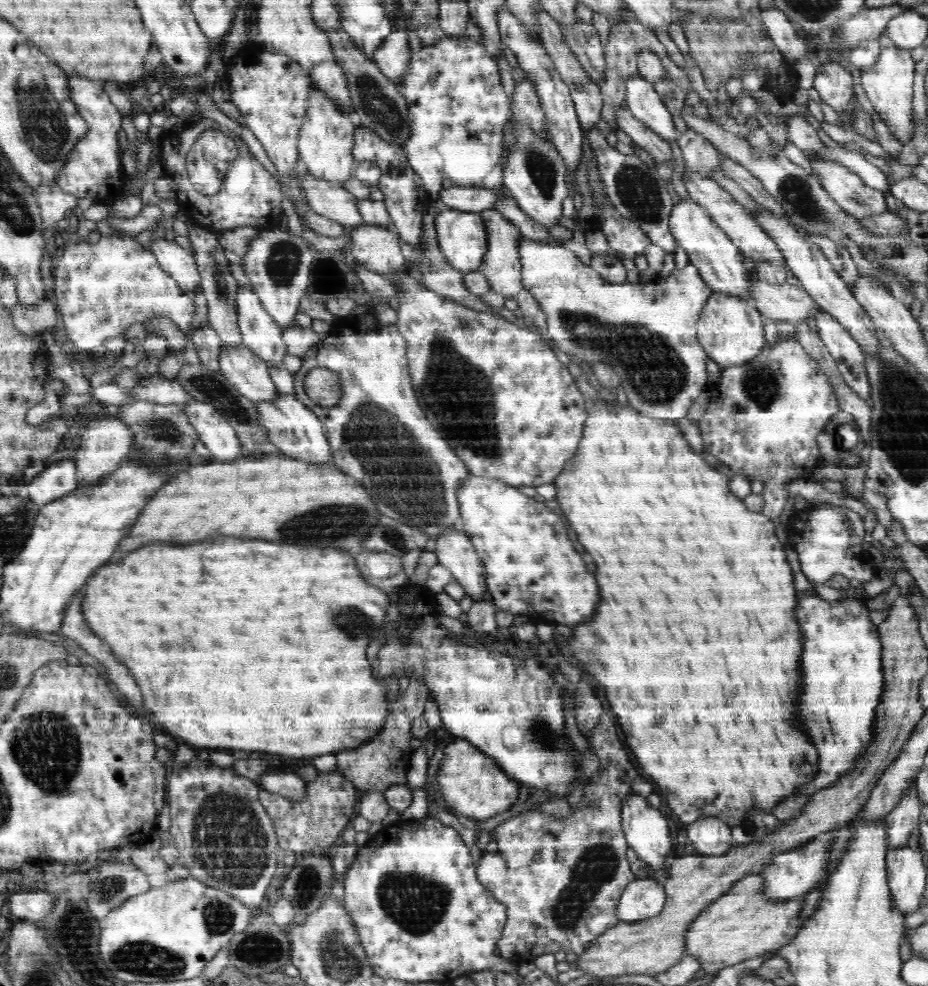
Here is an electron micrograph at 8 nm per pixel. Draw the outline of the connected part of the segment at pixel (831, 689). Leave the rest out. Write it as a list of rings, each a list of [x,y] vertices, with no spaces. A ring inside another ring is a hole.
[[[808,589],[804,598],[800,596],[800,626],[804,626],[808,636],[808,648],[804,648],[808,684],[804,684],[800,712],[804,712],[804,724],[808,724],[812,740],[816,740],[816,748],[820,748],[820,772],[800,792],[809,796],[836,782],[872,742],[884,673],[878,627],[872,624],[870,612],[862,602],[828,602]]]

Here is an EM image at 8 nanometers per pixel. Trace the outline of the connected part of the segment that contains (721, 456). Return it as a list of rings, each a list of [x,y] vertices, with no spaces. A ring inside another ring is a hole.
[[[780,337],[777,342],[770,346],[769,344],[759,352],[758,356],[755,356],[748,363],[737,364],[734,367],[726,367],[722,369],[722,378],[718,382],[716,390],[710,390],[710,404],[707,406],[707,410],[699,418],[698,423],[700,423],[701,436],[703,438],[703,446],[706,448],[707,452],[714,454],[720,462],[726,466],[729,466],[734,470],[736,475],[752,476],[752,478],[764,478],[766,482],[766,488],[764,488],[764,508],[761,513],[764,516],[770,517],[770,519],[776,518],[785,509],[784,505],[786,500],[790,495],[790,492],[784,492],[782,486],[790,480],[796,481],[798,479],[811,480],[814,475],[814,470],[819,466],[820,461],[823,456],[820,454],[819,446],[817,445],[817,436],[824,430],[824,427],[832,420],[833,416],[840,413],[841,405],[839,404],[839,396],[834,393],[834,387],[830,383],[830,377],[824,373],[822,367],[818,364],[818,361],[814,360],[805,350],[803,345],[801,345],[796,339],[787,339]]]

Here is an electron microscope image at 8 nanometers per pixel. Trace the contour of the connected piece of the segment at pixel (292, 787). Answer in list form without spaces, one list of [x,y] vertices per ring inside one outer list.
[[[266,770],[257,778],[259,786],[300,804],[306,796],[307,782],[298,773],[276,772]]]

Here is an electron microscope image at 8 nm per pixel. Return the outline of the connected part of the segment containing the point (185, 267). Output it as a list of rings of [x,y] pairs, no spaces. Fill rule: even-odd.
[[[153,238],[149,250],[168,276],[176,279],[178,287],[194,297],[201,278],[193,254],[180,247],[175,240],[169,241],[165,238]]]

